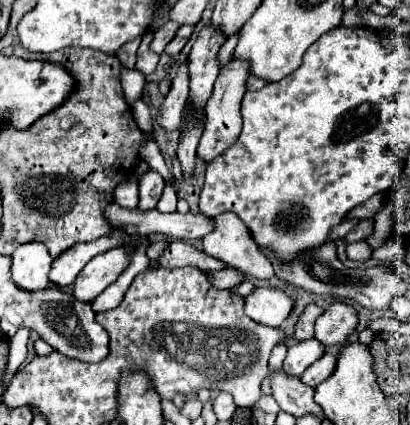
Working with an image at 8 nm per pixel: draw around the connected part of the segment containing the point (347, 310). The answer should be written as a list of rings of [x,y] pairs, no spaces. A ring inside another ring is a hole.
[[[334,302],[316,320],[316,340],[324,346],[344,344],[358,324],[356,310],[350,304]]]

